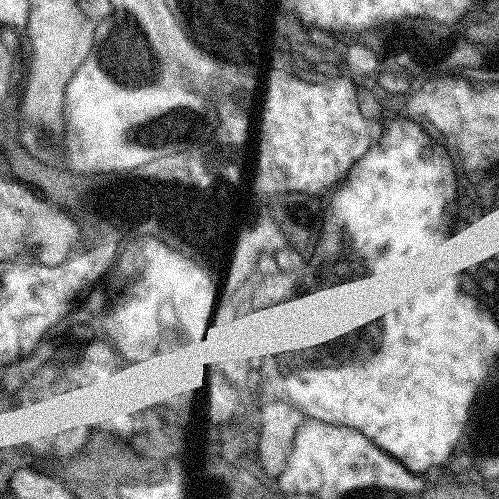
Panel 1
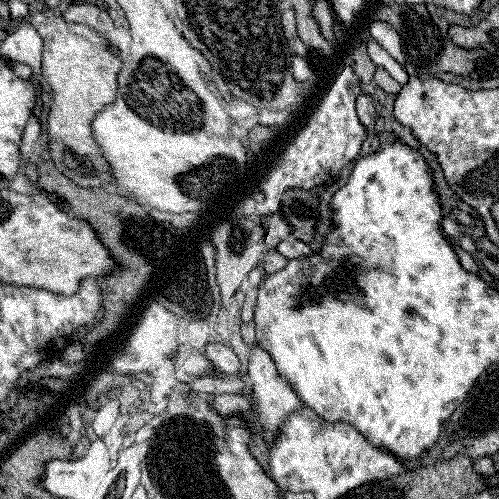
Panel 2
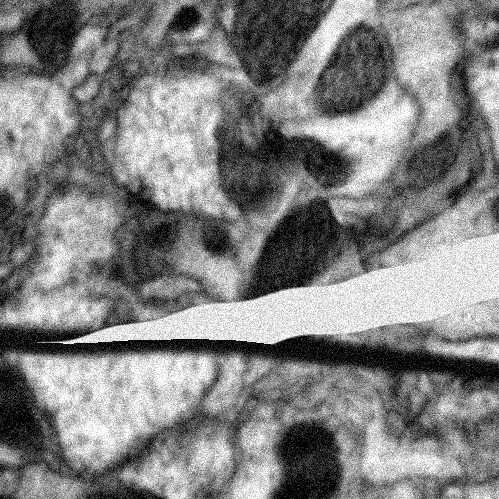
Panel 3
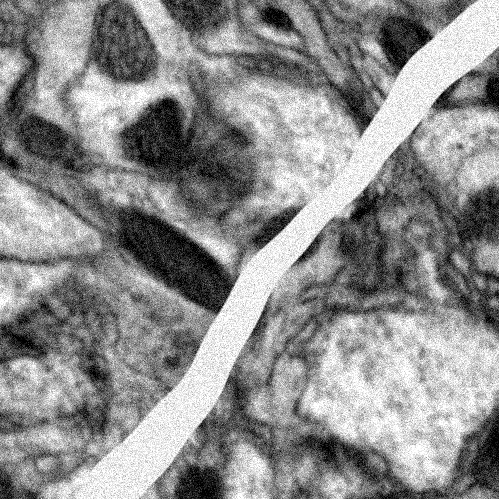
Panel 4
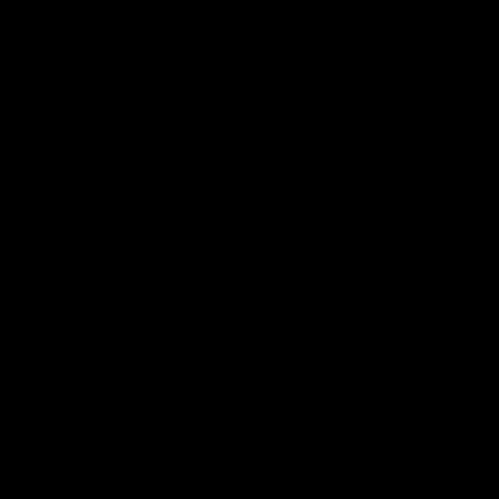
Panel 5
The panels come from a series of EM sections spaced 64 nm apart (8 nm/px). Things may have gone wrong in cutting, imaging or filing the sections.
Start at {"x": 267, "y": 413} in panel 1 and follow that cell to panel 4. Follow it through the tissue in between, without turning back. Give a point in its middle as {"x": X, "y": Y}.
{"x": 289, "y": 378}

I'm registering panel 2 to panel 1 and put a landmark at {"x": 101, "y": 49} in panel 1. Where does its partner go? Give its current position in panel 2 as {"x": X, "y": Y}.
{"x": 127, "y": 94}

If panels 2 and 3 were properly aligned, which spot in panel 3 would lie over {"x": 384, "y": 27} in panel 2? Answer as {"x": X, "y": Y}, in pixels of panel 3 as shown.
{"x": 88, "y": 33}

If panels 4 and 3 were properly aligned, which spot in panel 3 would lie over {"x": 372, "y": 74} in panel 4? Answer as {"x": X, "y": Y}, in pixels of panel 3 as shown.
{"x": 94, "y": 61}

